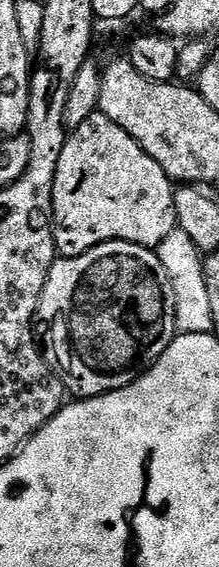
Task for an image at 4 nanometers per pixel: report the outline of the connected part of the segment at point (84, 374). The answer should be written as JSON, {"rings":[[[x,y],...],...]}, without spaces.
{"rings":[[[108,241],[102,245],[96,245],[94,249],[78,257],[61,257],[54,261],[47,283],[43,287],[41,302],[37,304],[36,320],[35,329],[39,334],[46,361],[55,370],[56,376],[60,377],[61,382],[65,384],[66,390],[77,399],[98,397],[113,389],[127,387],[132,383],[134,375],[140,374],[146,367],[157,362],[163,355],[163,351],[167,351],[170,343],[179,336],[175,319],[175,295],[171,283],[167,279],[167,271],[163,271],[163,263],[159,263],[154,250],[145,249],[130,241]]]}

